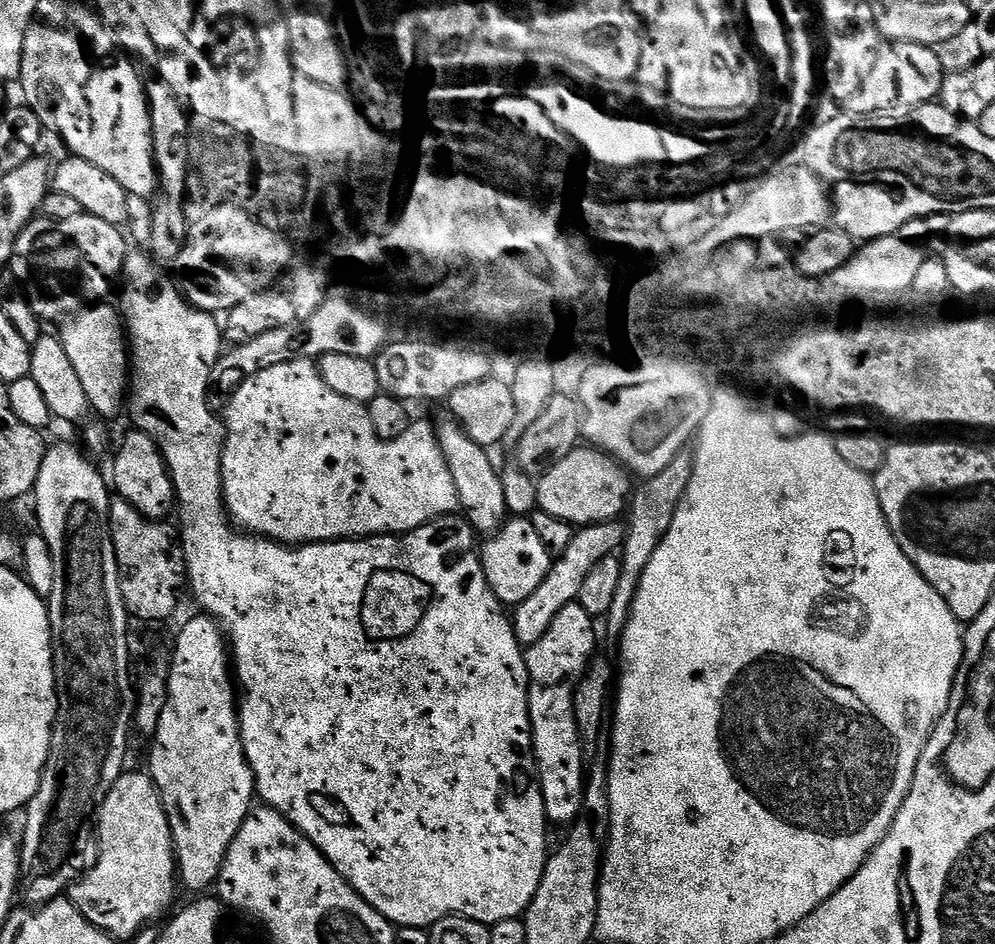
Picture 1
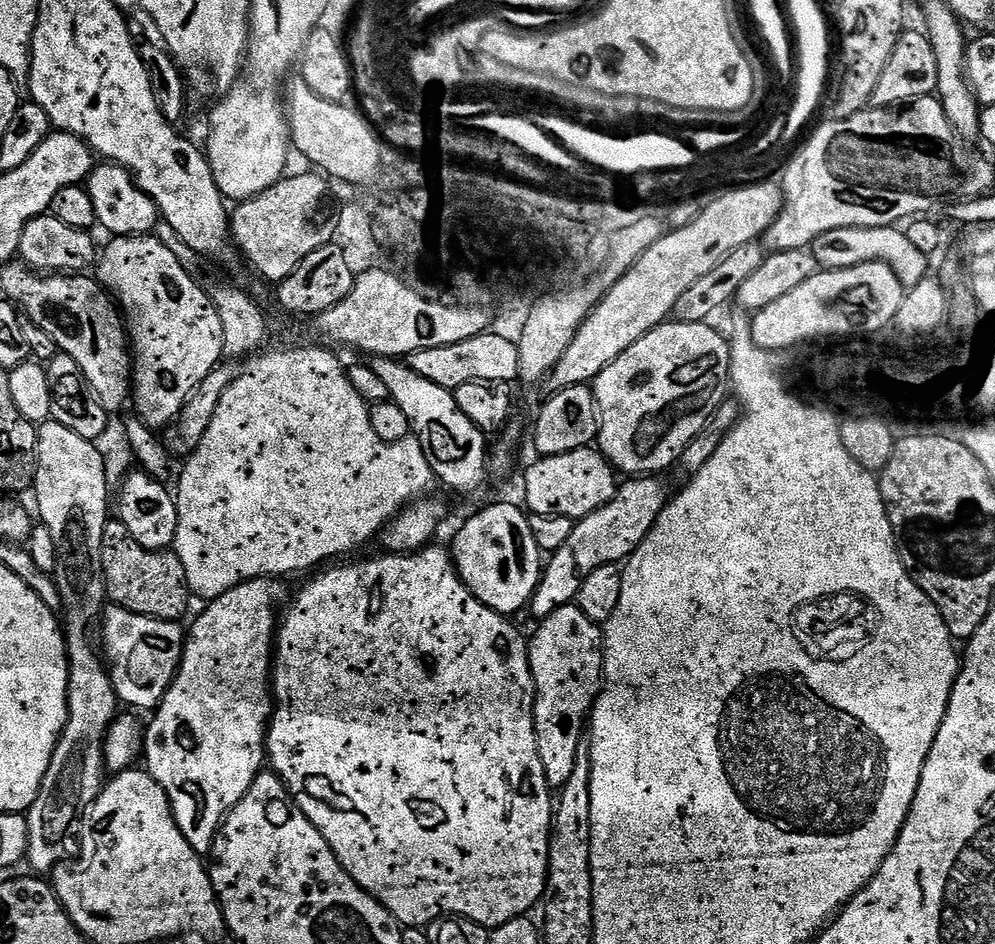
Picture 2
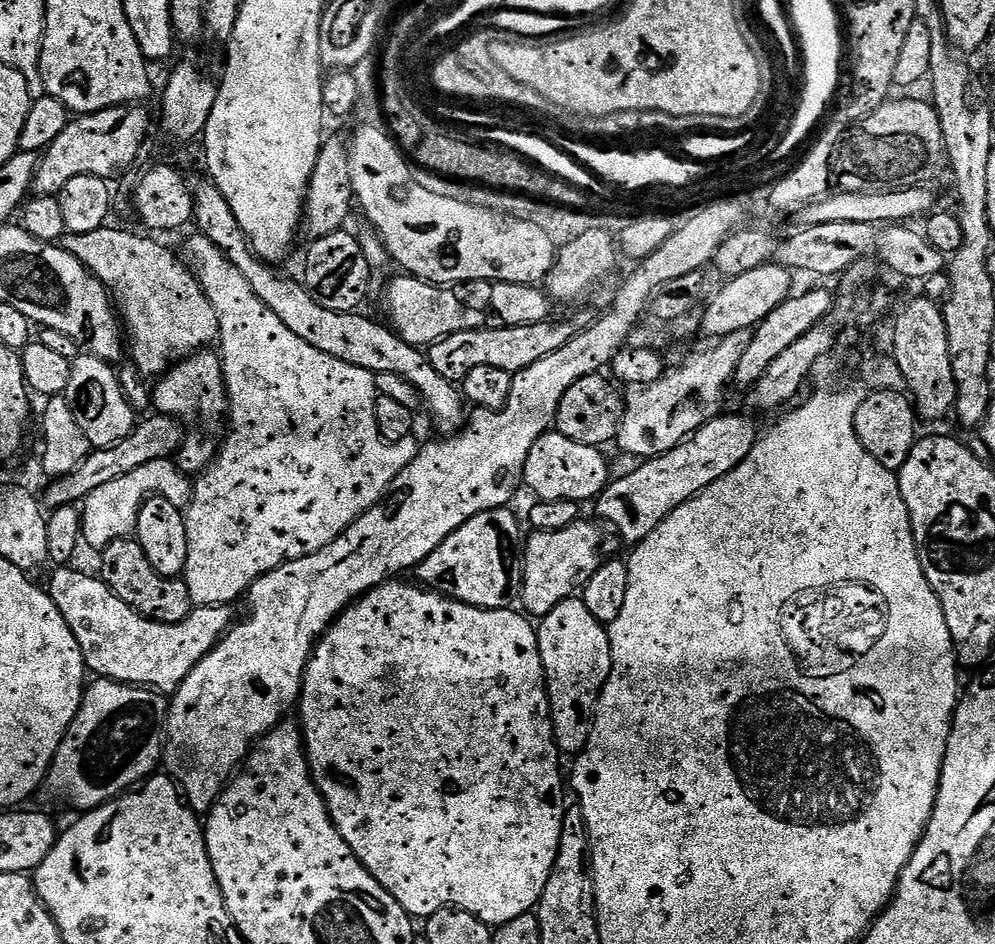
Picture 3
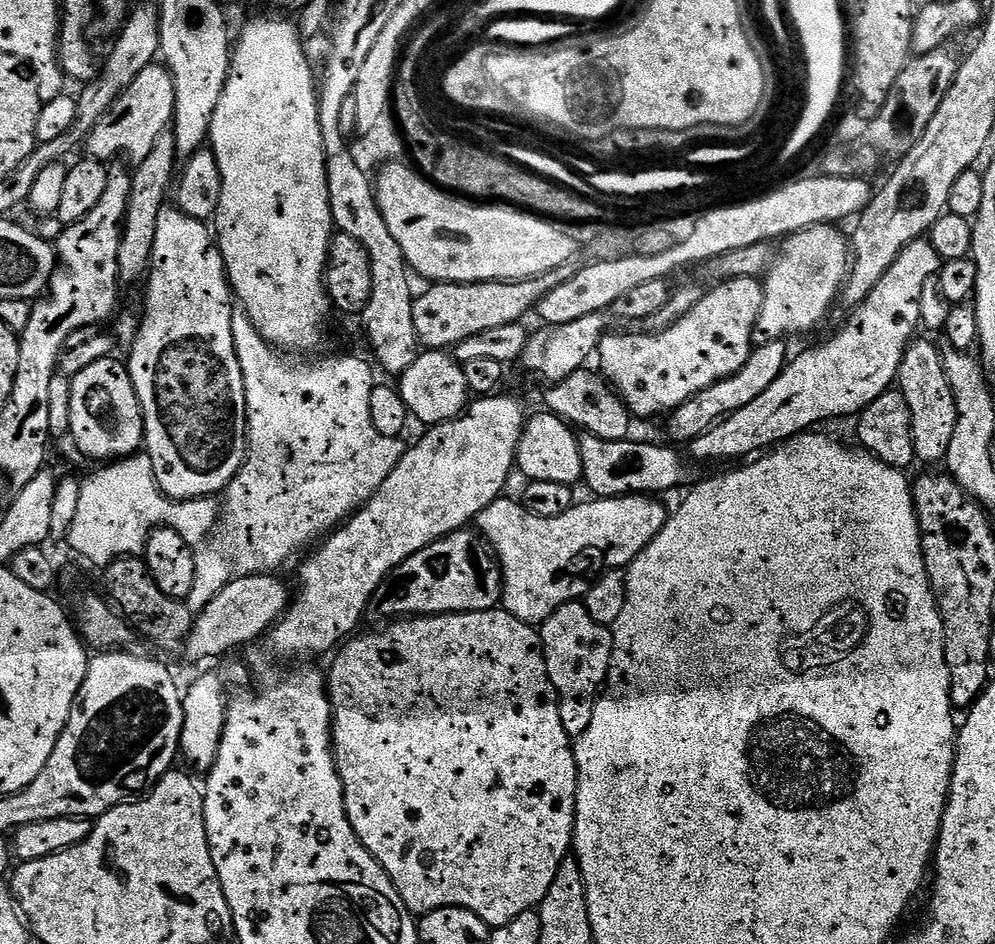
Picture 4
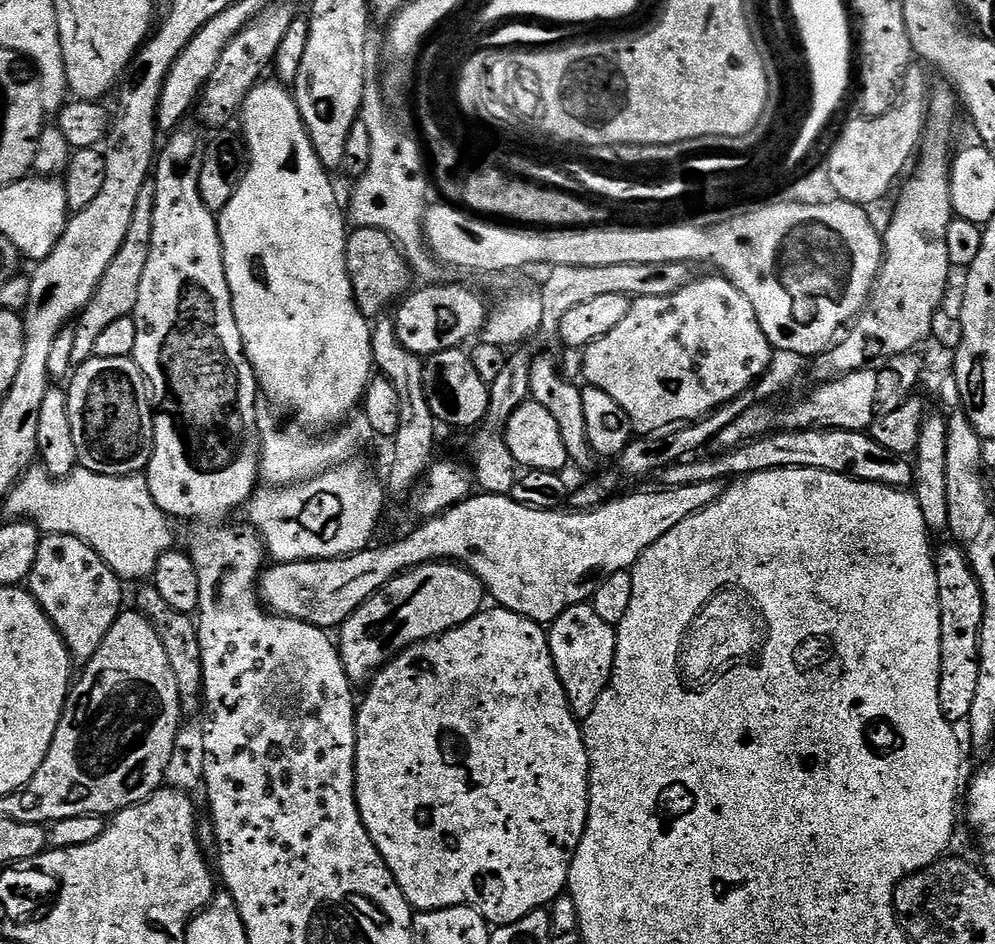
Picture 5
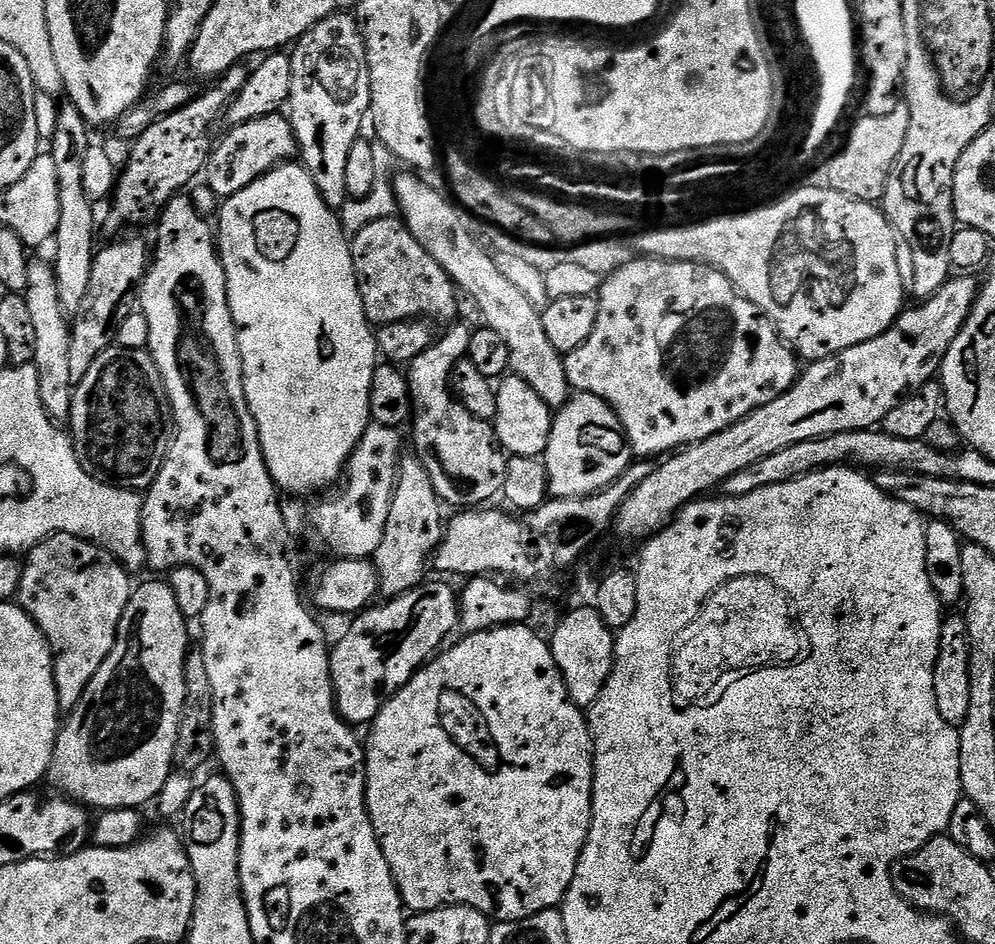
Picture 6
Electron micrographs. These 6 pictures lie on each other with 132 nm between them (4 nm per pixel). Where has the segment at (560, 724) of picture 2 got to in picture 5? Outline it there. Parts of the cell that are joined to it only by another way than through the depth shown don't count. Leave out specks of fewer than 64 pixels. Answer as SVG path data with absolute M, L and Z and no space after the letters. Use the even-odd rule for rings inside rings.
M585 602L570 606L552 621L547 634L550 654L554 658L558 678L566 690L570 710L582 722L590 714L590 710L594 710L598 698L602 698L612 677L616 657L616 629L613 625L602 622L602 618L594 614L591 603Z

